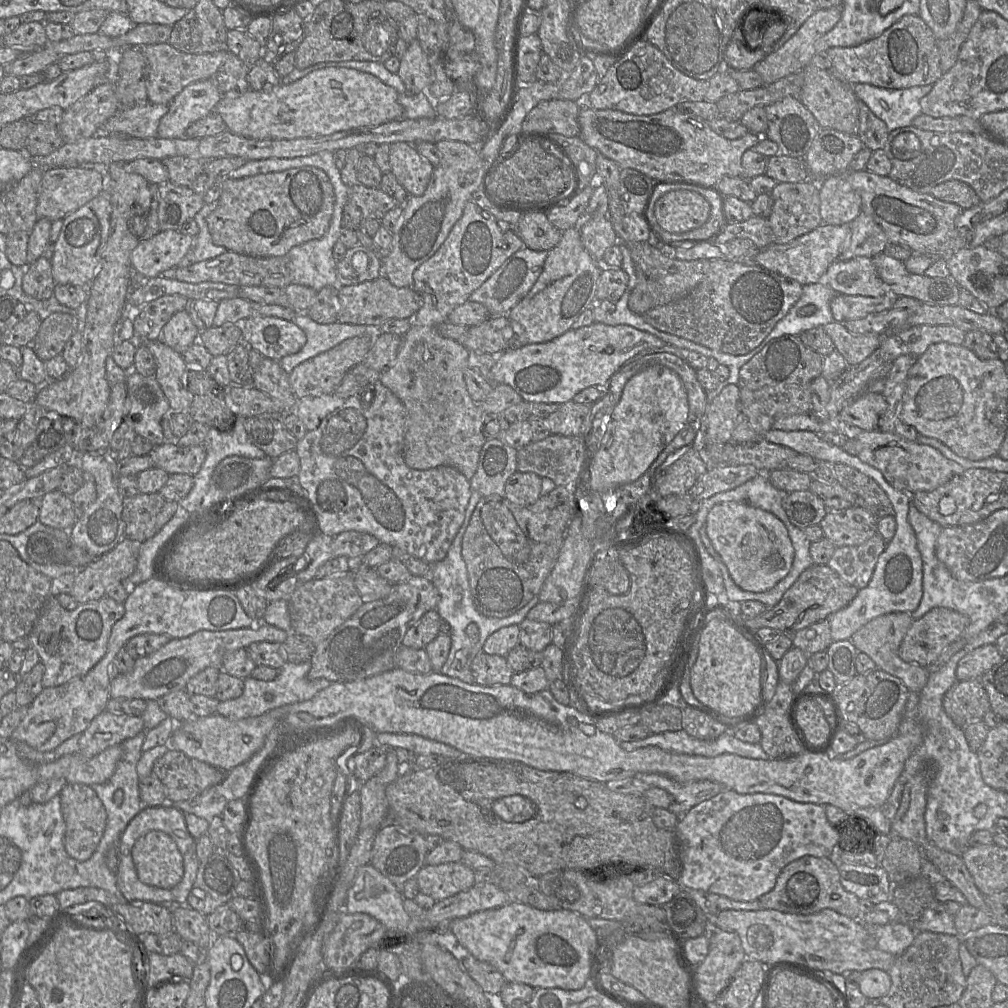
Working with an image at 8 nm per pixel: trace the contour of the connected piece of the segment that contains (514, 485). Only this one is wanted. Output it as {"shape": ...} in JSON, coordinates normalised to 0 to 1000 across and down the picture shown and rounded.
{"shape":[[[512,467],[502,477],[499,492],[516,502],[531,499],[538,491],[538,474],[528,468]]]}

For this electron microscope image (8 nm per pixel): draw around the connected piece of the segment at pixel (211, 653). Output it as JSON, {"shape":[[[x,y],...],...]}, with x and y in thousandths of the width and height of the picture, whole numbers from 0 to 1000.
{"shape":[[[254,616],[247,623],[228,624],[223,626],[198,625],[183,633],[171,633],[156,646],[134,656],[133,663],[128,668],[118,668],[110,674],[110,692],[153,693],[175,685],[185,685],[187,676],[198,666],[212,662],[219,665],[223,649],[237,644],[244,644],[252,637],[281,638],[288,627],[268,619]]]}

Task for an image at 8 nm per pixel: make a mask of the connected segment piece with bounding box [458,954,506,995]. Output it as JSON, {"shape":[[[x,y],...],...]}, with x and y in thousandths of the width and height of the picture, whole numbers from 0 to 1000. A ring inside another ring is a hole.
{"shape":[[[467,946],[454,953],[459,962],[475,977],[481,985],[495,987],[502,972],[488,957],[473,952]]]}

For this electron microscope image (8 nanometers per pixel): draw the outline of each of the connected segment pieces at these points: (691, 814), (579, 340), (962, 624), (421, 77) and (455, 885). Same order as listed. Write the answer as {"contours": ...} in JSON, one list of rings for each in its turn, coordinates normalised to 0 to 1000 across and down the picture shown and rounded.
{"contours":[[[[719,784],[688,800],[675,811],[669,824],[674,835],[677,854],[675,878],[679,882],[696,883],[733,895],[749,894],[764,885],[777,861],[795,850],[822,851],[833,836],[833,844],[850,845],[850,842],[844,844],[841,840],[845,840],[846,829],[839,830],[837,824],[823,817],[817,800],[793,797],[768,788],[738,789]]],[[[588,320],[565,326],[557,333],[539,340],[506,345],[492,353],[485,375],[490,381],[507,383],[525,400],[558,401],[582,384],[599,385],[605,375],[631,352],[661,342],[655,335],[631,325]]],[[[924,604],[914,613],[906,616],[892,642],[891,649],[898,657],[921,662],[932,653],[937,644],[954,632],[960,619],[961,614],[946,605]]],[[[415,41],[405,44],[397,59],[394,74],[407,92],[417,92],[428,81],[428,65],[425,55],[420,52]]],[[[457,855],[423,857],[412,872],[416,884],[433,895],[462,884],[472,877],[470,863]]]]}

